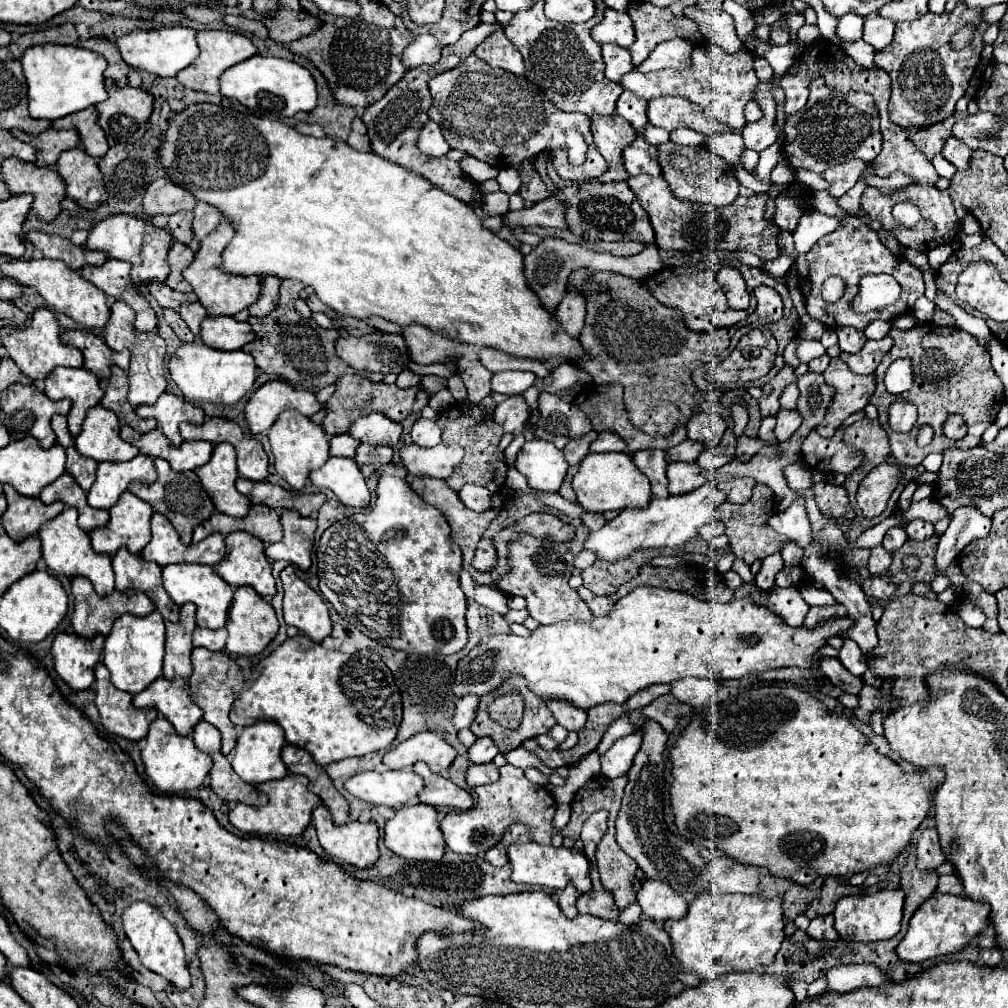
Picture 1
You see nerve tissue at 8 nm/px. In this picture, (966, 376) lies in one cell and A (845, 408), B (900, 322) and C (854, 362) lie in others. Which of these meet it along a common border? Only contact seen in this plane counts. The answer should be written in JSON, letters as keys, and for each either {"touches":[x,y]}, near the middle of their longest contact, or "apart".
{"A":{"touches":[875,387]},"B":{"touches":[907,328]},"C":{"touches":[886,353]}}

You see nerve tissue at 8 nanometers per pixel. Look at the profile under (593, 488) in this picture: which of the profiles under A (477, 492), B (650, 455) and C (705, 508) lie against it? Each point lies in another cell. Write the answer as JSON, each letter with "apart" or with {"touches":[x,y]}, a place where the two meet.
{"A":"apart","B":{"touches":[642,474]},"C":{"touches":[636,509]}}

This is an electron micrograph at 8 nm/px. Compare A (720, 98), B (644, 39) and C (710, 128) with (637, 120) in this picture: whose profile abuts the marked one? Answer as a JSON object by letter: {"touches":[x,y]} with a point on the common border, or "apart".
{"A":{"touches":[636,94]},"B":"apart","C":{"touches":[646,113]}}

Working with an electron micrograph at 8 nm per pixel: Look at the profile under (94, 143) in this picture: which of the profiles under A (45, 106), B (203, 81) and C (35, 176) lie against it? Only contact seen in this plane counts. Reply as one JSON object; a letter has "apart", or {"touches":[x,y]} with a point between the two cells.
{"A":{"touches":[74,112]},"B":"apart","C":"apart"}

